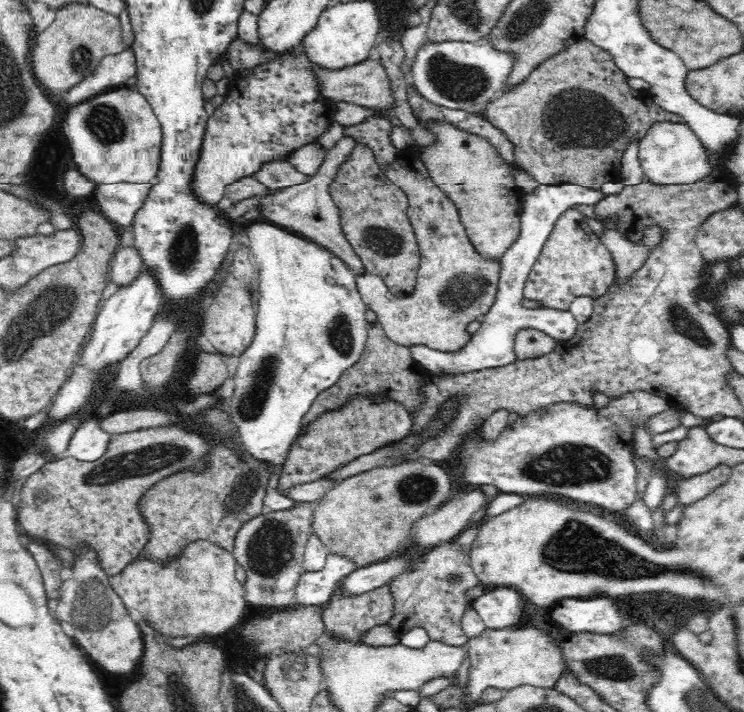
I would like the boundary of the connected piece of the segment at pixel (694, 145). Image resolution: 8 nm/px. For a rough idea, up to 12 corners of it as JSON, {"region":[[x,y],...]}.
{"region":[[658,122],[639,140],[648,182],[694,184],[714,168],[687,124]]}

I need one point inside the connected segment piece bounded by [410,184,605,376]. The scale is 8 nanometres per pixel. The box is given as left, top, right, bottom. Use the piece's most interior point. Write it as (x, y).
(492, 345)

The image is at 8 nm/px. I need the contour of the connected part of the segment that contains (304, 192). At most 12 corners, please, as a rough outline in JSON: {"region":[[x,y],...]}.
{"region":[[338,134],[309,182],[261,197],[259,220],[325,246],[367,272],[330,195],[356,146]]}

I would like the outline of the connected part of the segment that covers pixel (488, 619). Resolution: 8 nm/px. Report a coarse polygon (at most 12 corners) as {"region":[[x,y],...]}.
{"region":[[495,586],[472,604],[486,629],[514,627],[525,598]]}

